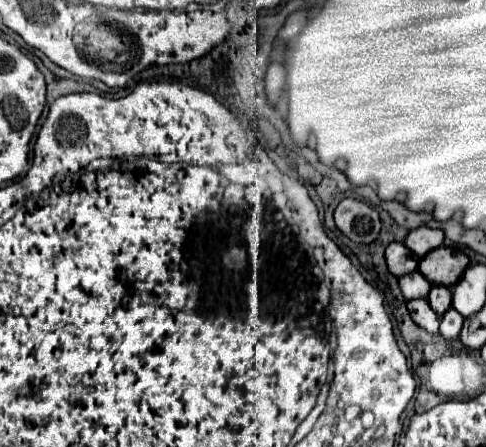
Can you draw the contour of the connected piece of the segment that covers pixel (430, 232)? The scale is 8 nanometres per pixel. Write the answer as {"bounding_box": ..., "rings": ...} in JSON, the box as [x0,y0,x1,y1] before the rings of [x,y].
{"bounding_box":[405,227,445,257],"rings":[[[417,227],[409,231],[405,239],[405,247],[409,247],[417,257],[425,257],[431,249],[441,247],[445,241],[443,229],[429,229],[429,227]]]}

